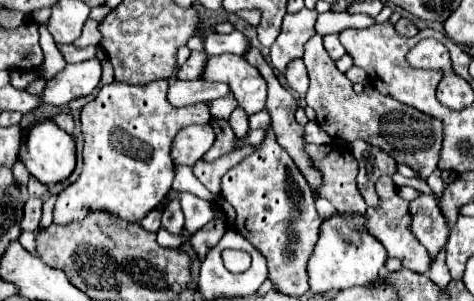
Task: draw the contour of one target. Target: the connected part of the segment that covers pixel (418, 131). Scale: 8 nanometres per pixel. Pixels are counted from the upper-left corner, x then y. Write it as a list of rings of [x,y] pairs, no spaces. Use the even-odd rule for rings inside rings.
[[[315,34],[305,44],[305,56],[303,56],[303,62],[311,78],[311,86],[305,100],[315,110],[317,124],[331,138],[339,138],[343,142],[365,140],[379,150],[391,152],[391,156],[397,162],[413,168],[419,180],[427,180],[427,176],[437,168],[437,160],[439,160],[439,150],[443,140],[441,120],[425,116],[423,112],[417,112],[415,108],[409,108],[393,100],[391,96],[383,96],[373,86],[365,86],[361,94],[355,94],[353,84],[345,78],[345,74],[337,70],[335,62],[325,52],[321,40],[323,36]]]

